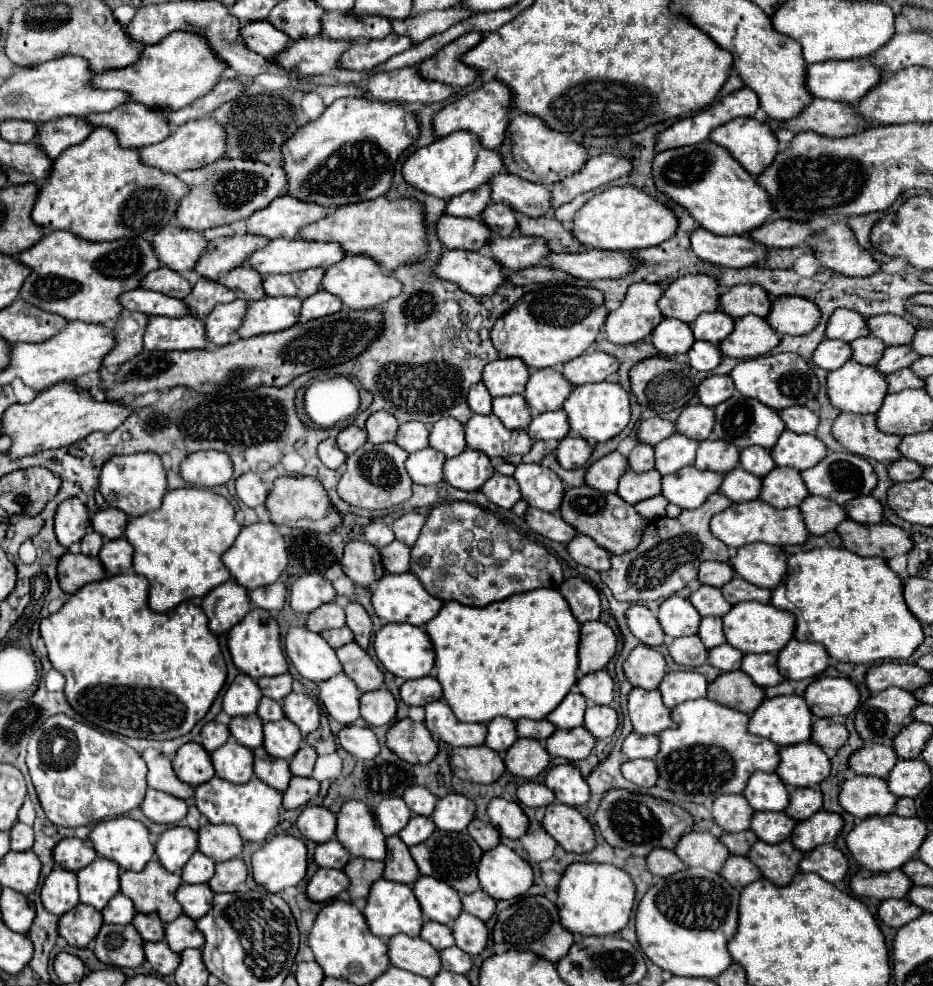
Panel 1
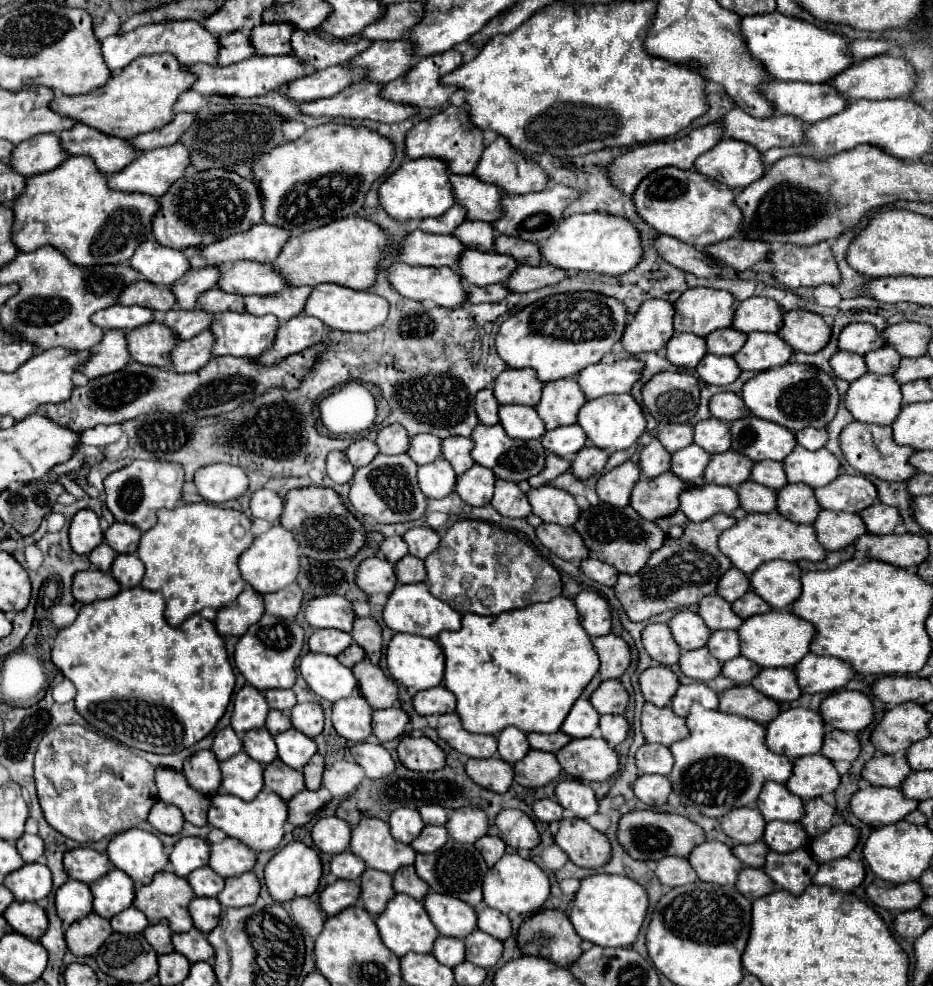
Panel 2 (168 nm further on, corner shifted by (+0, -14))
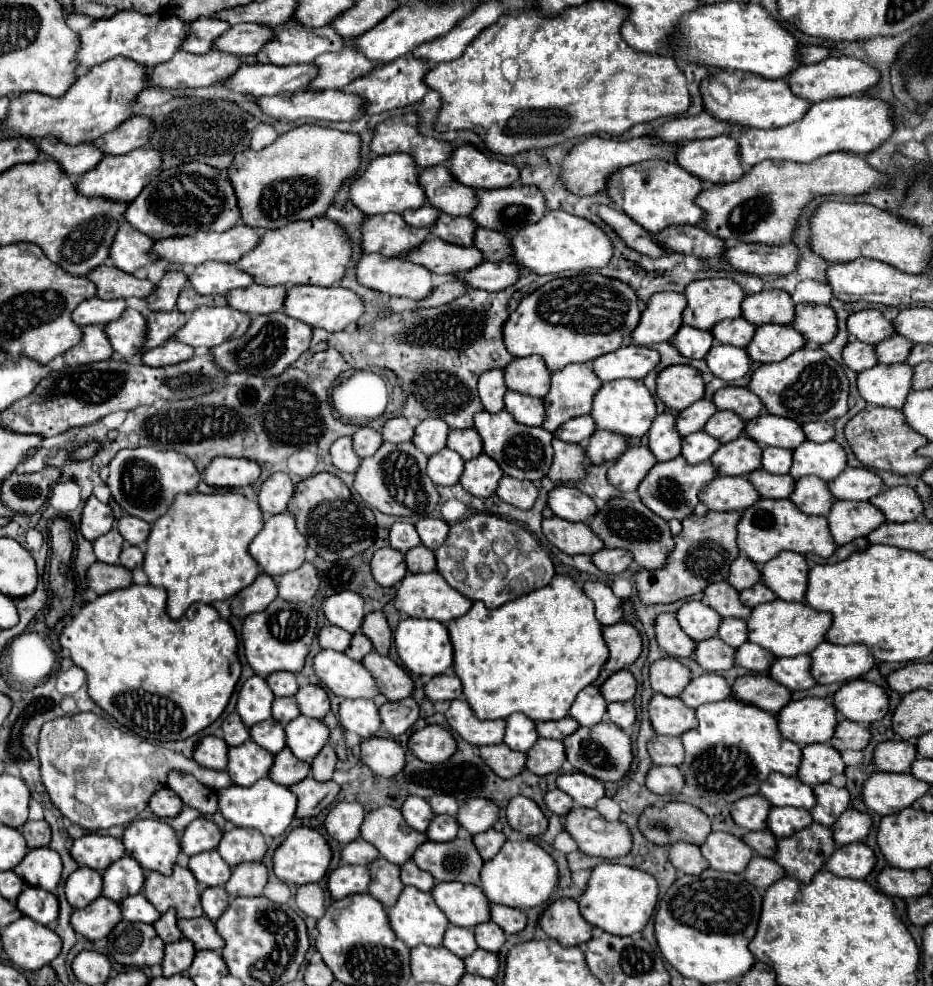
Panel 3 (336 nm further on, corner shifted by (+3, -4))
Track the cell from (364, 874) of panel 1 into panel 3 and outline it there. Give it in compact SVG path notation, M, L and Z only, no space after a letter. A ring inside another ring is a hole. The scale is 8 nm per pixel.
M377 858L369 864L369 874L369 894L377 898L385 908L393 906L403 890L403 882L399 880L399 866L387 862L385 858Z

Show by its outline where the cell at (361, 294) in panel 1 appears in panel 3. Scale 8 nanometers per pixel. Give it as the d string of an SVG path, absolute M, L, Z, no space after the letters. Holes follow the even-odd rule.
M293 286L287 292L283 312L291 318L297 318L301 322L307 322L313 328L325 328L327 332L339 332L345 330L349 324L355 324L365 314L363 300L343 286Z

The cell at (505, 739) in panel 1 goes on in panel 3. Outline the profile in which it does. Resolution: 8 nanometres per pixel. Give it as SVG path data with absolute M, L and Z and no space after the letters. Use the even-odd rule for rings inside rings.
M511 714L507 718L507 728L505 728L505 738L503 742L517 750L517 752L527 752L537 740L535 732L535 722L525 718L525 714Z

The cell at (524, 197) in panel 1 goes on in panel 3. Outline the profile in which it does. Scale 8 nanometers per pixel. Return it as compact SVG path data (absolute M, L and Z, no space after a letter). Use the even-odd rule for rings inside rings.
M447 166L425 168L419 182L425 188L427 202L445 214L469 216L471 208L479 202L477 190L455 180Z

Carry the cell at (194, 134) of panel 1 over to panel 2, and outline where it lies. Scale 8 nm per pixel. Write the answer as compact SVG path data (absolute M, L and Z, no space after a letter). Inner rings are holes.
M172 144L168 148L156 148L152 152L142 152L136 160L132 160L124 170L112 174L108 178L108 188L118 192L140 192L150 196L162 196L178 178L184 176L184 170L190 166L188 150L182 144Z

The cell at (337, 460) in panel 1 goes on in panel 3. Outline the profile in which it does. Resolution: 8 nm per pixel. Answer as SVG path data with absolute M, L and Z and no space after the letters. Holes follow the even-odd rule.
M339 438L331 446L331 462L343 472L355 472L361 458L351 448L351 438Z

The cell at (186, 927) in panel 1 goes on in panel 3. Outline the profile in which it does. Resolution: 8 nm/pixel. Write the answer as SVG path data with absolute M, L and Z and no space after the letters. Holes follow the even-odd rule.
M205 916L177 920L177 926L179 926L183 938L187 938L195 944L195 950L221 950L225 944L223 938L217 934L215 924Z

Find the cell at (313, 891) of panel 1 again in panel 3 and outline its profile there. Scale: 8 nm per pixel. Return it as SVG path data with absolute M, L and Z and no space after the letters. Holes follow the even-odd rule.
M339 864L335 870L329 872L329 878L327 878L327 890L333 900L341 900L351 894L367 892L367 886L369 886L367 866Z

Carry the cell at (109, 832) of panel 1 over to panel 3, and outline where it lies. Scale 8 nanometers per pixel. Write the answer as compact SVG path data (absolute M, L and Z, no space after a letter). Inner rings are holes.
M133 820L123 832L123 846L125 854L135 858L143 870L157 870L161 874L171 874L171 866L181 852L173 828L161 820Z

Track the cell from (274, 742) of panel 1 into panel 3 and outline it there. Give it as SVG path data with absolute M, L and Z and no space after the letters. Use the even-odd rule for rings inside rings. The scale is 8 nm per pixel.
M297 716L285 726L287 748L299 760L311 760L327 742L329 730L321 720L311 720L305 716Z

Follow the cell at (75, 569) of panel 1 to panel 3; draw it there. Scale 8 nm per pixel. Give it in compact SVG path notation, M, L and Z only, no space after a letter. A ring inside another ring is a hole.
M95 562L87 570L87 588L91 588L95 594L107 594L127 586L131 586L131 572L123 566Z

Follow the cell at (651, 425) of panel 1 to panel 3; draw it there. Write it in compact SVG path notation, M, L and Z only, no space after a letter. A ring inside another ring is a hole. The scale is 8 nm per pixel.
M699 400L699 402L691 404L689 408L685 408L685 410L681 410L681 412L677 414L675 430L677 430L681 436L699 432L699 430L705 426L709 414L713 414L713 412L717 412L717 408L715 408L713 402L709 402L709 400Z

